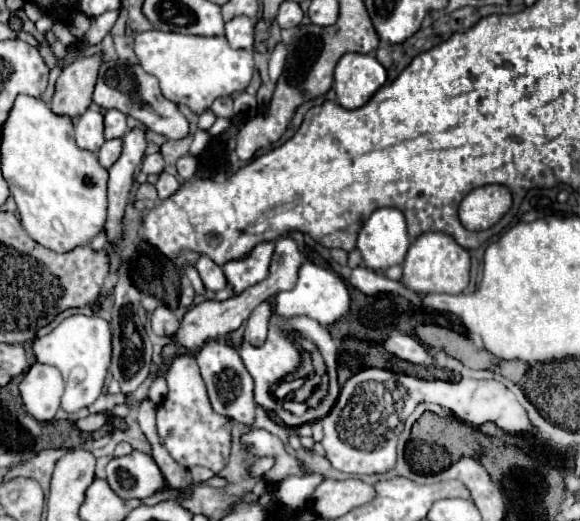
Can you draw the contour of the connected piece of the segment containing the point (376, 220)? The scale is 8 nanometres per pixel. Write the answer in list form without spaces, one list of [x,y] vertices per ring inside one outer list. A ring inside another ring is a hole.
[[[379,208],[363,224],[357,248],[371,270],[403,264],[409,250],[405,216],[397,208]]]

